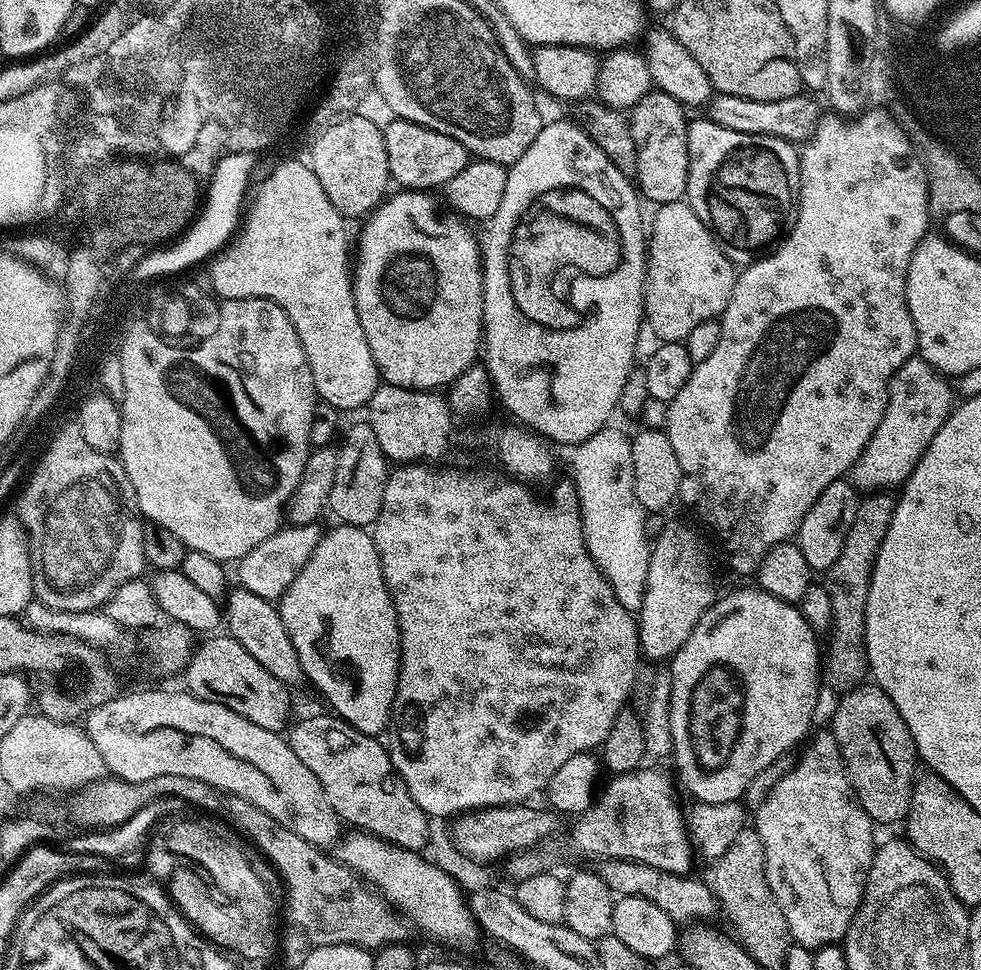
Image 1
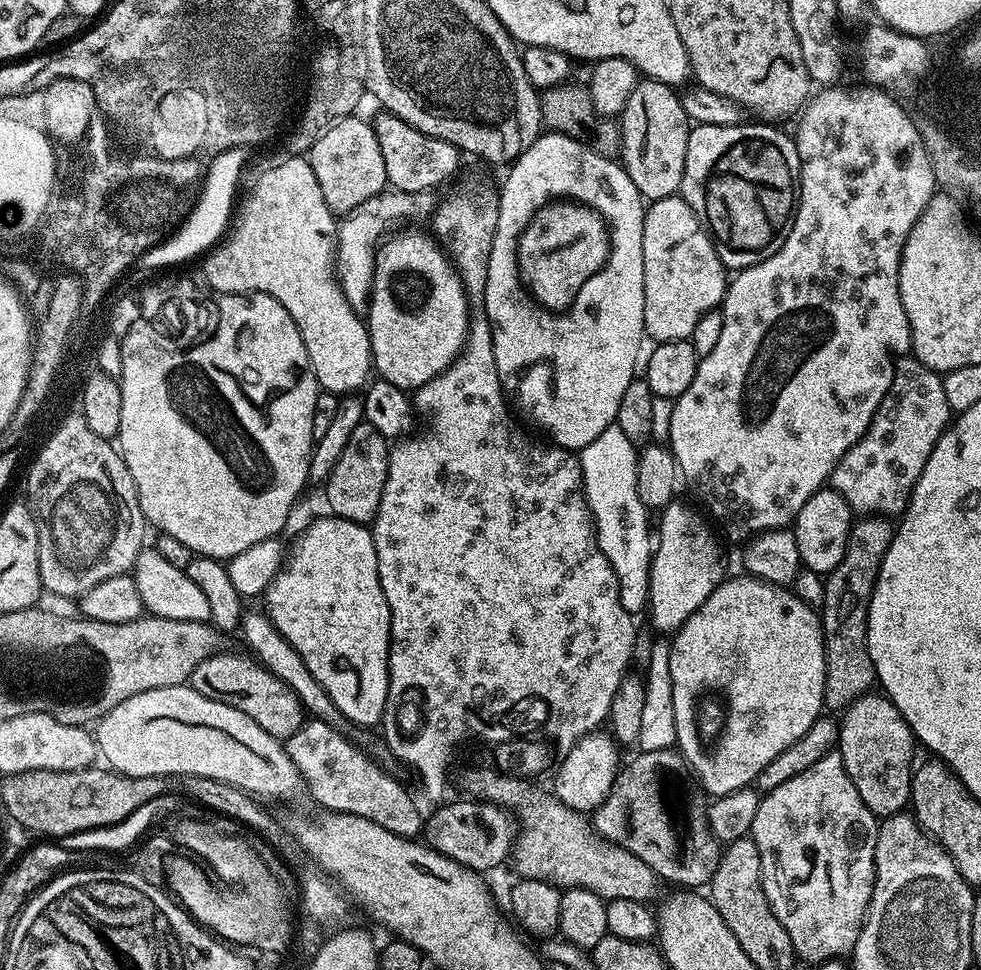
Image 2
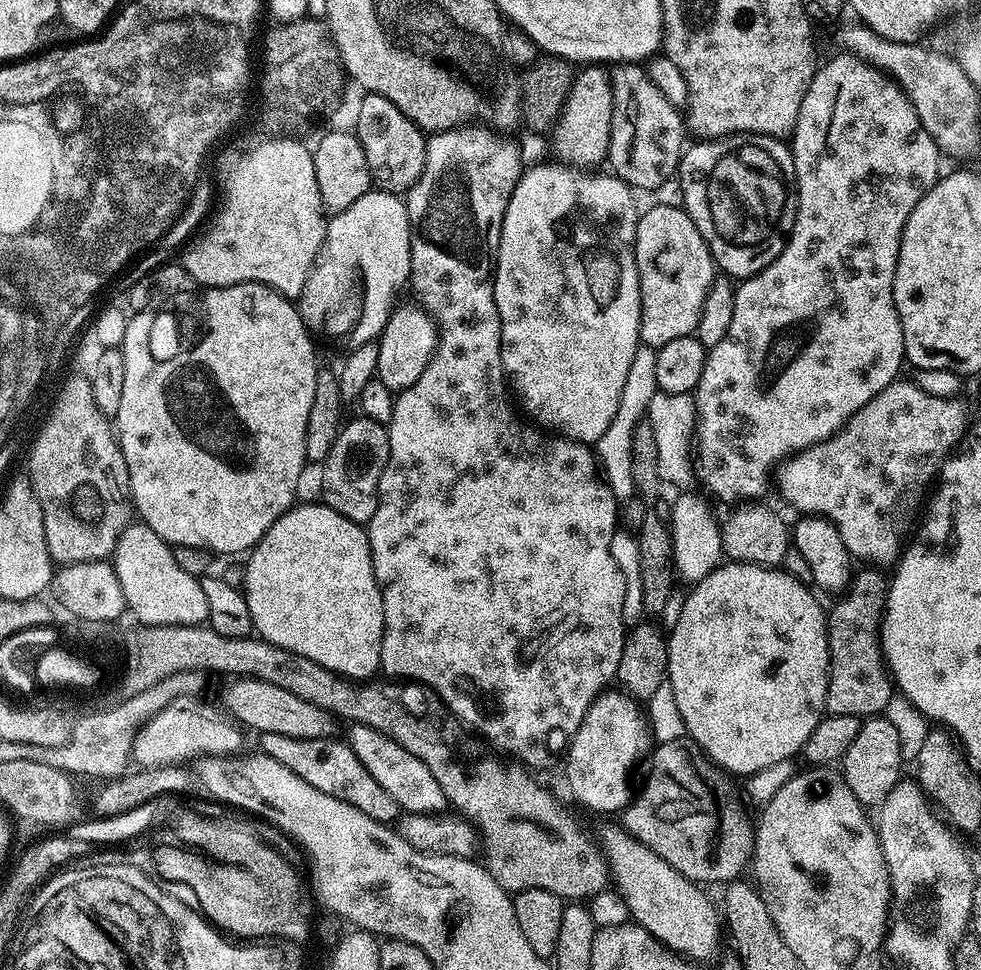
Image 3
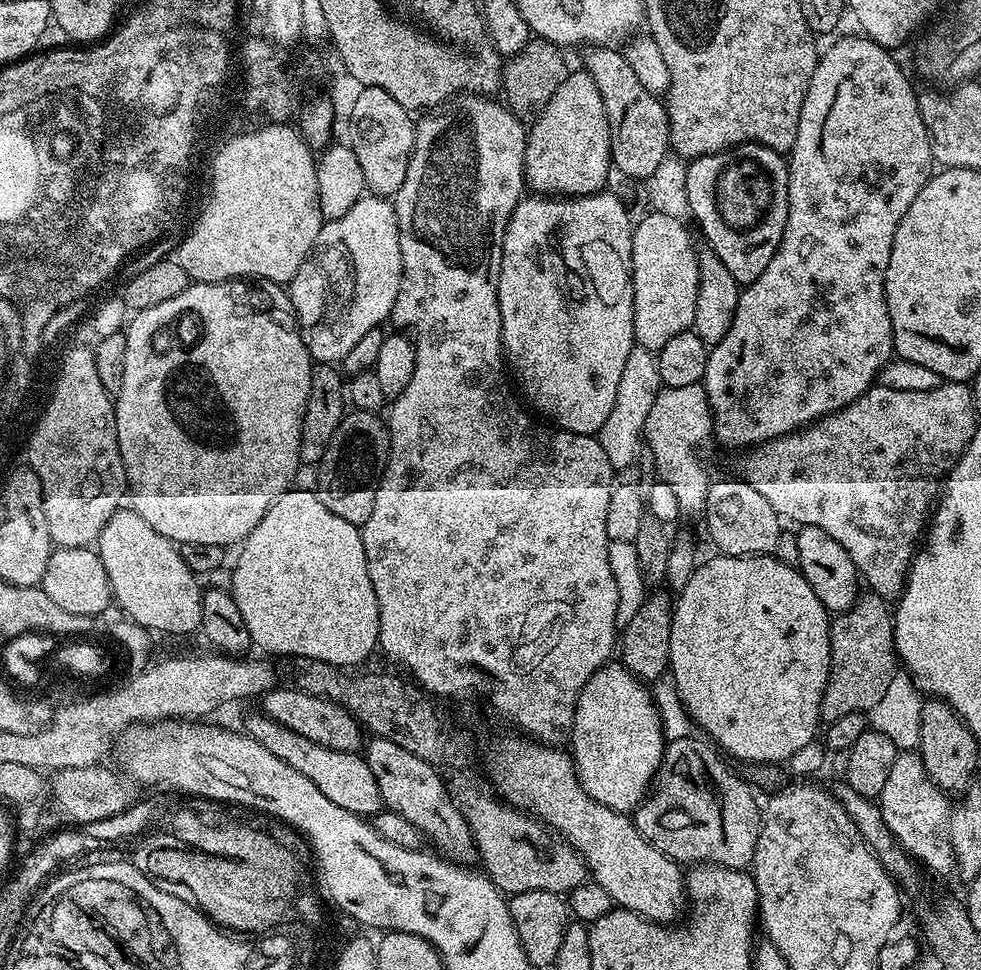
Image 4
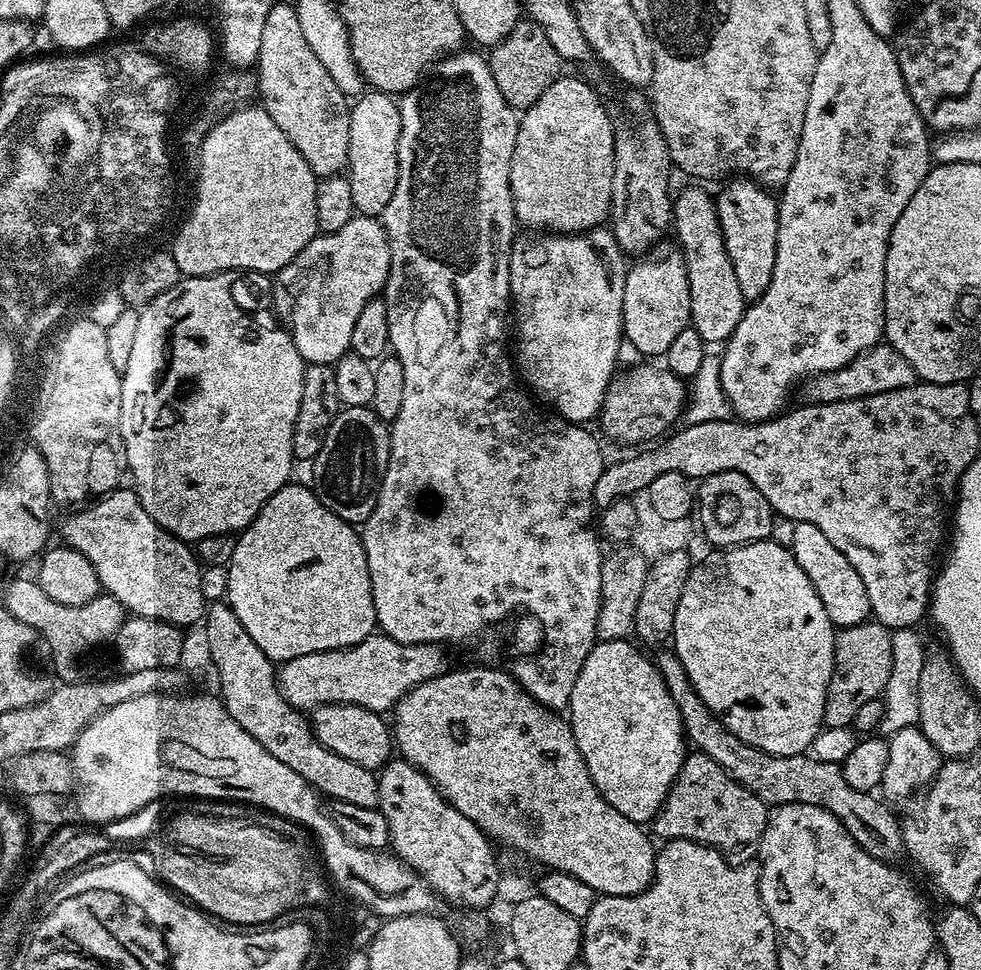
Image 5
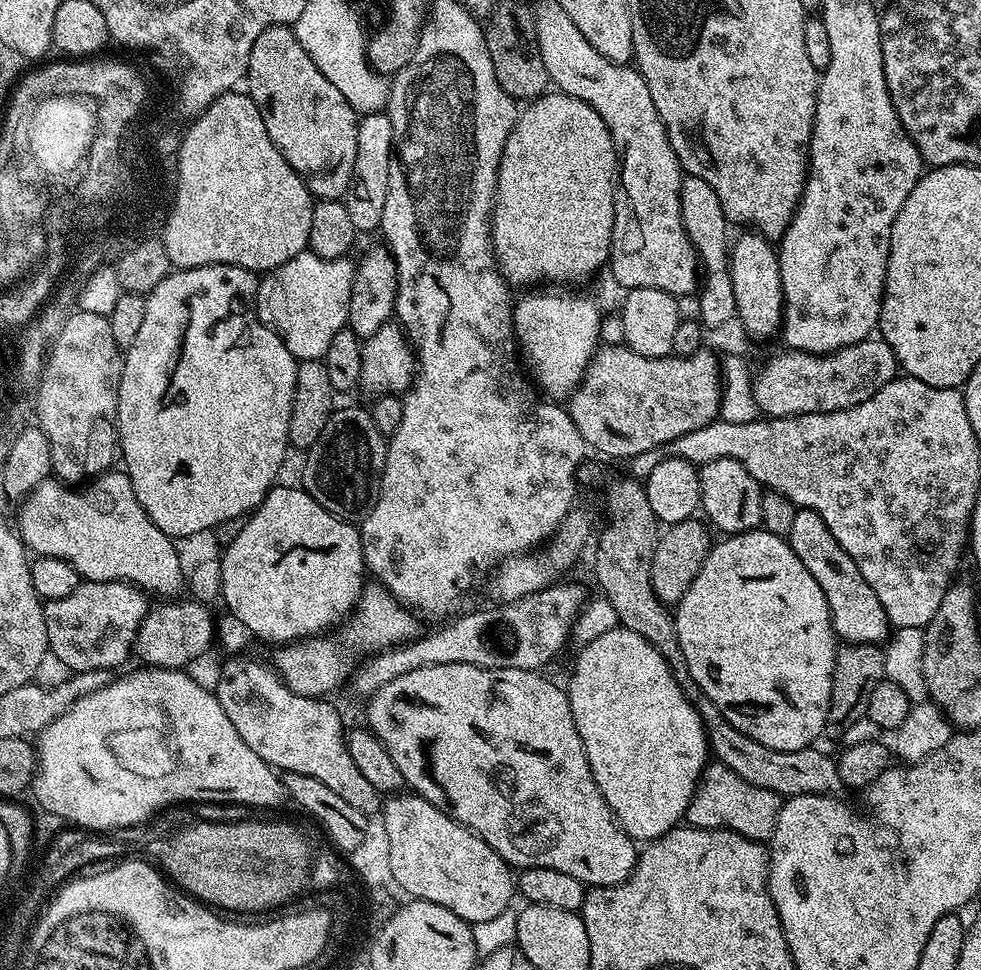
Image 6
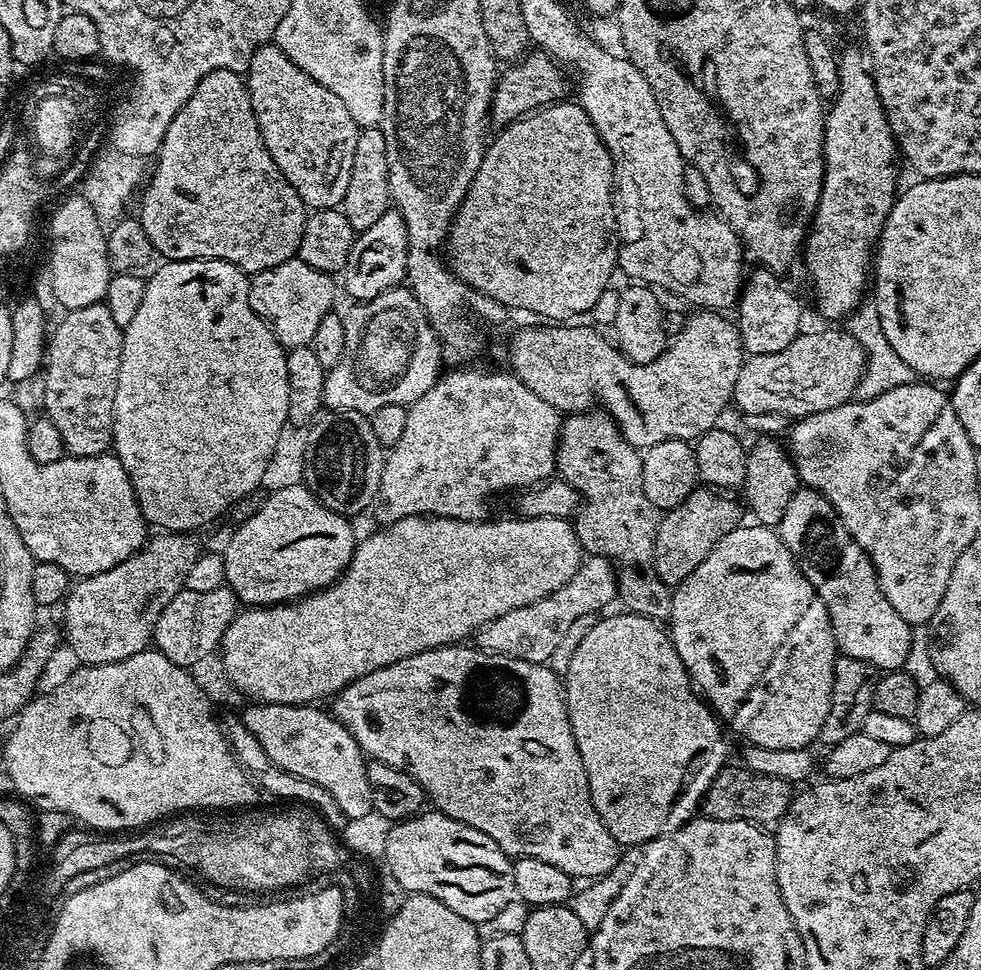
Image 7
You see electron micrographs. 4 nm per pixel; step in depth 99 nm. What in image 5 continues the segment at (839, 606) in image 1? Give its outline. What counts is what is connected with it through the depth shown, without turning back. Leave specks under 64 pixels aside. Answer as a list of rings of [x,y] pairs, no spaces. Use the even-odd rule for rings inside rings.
[[[875,618],[837,631],[834,642],[834,670],[830,674],[830,686],[826,690],[825,728],[851,725],[858,710],[866,702],[883,697],[886,678],[890,678],[890,662],[894,662],[892,634],[893,629],[880,624]]]

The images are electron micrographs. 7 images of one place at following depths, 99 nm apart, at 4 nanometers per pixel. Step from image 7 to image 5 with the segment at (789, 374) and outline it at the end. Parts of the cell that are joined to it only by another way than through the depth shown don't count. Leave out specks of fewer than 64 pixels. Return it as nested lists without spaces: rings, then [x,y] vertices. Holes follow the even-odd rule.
[[[887,342],[875,344],[870,350],[858,354],[858,358],[851,360],[846,366],[842,366],[833,372],[819,372],[814,377],[803,381],[805,401],[813,404],[829,404],[839,400],[853,400],[863,396],[882,394],[890,390],[902,390],[906,386],[917,383],[918,377],[914,366],[898,354]]]

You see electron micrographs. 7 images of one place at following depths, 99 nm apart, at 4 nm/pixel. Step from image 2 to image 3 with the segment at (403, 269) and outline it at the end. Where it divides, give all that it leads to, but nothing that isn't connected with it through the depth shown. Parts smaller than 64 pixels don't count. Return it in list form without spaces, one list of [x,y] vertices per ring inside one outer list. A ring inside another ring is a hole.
[[[402,304],[393,307],[391,314],[388,315],[386,326],[378,337],[380,349],[376,375],[394,394],[414,386],[414,382],[422,378],[422,370],[426,370],[426,366],[432,360],[438,343],[436,320],[423,307],[415,308],[412,304]]]

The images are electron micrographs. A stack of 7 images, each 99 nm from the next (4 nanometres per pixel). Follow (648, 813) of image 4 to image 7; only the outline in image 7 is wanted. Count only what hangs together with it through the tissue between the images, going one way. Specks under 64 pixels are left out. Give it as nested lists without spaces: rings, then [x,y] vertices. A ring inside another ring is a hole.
[[[725,766],[714,782],[710,782],[704,795],[702,812],[712,820],[748,820],[751,824],[775,826],[788,812],[793,795],[793,785],[782,778],[763,776],[743,766]]]

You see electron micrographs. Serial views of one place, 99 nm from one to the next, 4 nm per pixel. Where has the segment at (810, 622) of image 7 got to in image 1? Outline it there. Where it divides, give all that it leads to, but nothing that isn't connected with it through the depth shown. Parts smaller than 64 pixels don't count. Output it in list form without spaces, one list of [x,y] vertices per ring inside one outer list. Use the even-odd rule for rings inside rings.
[[[759,586],[752,588],[740,588],[729,596],[724,596],[715,601],[711,608],[706,609],[698,626],[686,638],[686,642],[672,657],[670,661],[670,673],[672,678],[672,697],[670,698],[670,731],[673,735],[673,748],[671,759],[676,759],[676,772],[684,783],[684,788],[693,797],[693,801],[701,804],[713,804],[714,802],[730,802],[740,800],[744,795],[746,786],[750,786],[750,778],[754,774],[766,770],[770,762],[774,762],[780,756],[788,756],[791,748],[803,741],[809,735],[808,727],[812,724],[812,715],[816,712],[816,699],[822,689],[822,644],[818,641],[818,634],[806,622],[806,618],[800,613],[795,604],[787,604],[782,598],[774,598],[774,594],[763,592]]]

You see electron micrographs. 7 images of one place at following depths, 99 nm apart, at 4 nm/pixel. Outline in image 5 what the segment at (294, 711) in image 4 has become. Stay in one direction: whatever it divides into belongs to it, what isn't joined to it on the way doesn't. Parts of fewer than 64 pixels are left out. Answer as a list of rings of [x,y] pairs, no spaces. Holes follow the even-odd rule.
[[[323,704],[310,712],[312,732],[326,750],[334,750],[338,758],[350,758],[350,762],[358,762],[358,766],[374,773],[379,773],[394,756],[394,737],[389,721],[384,719],[381,713],[353,704]]]

